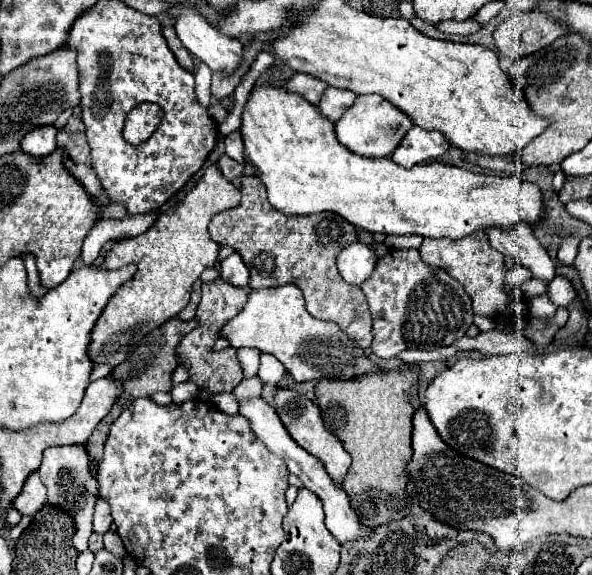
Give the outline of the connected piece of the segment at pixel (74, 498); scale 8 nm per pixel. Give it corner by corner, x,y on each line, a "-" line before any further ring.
65,445
65,447
47,447
43,451
43,463
39,467
39,475
43,485
47,487
47,503
59,505
59,509
67,509
75,517
77,531
73,535
73,547
81,553
87,551
89,535
93,533
93,507
99,499
99,485
91,473
91,463
81,445

